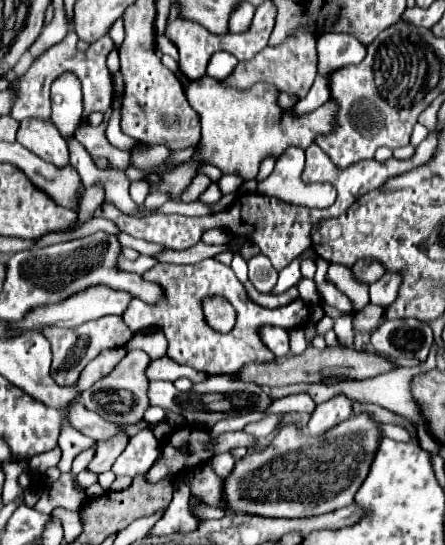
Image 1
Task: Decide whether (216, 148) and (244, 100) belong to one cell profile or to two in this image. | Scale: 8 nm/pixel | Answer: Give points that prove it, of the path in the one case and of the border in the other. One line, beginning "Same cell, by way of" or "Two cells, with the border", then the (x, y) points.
Same cell, by way of (239, 129)

